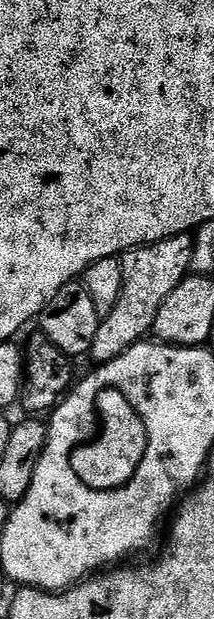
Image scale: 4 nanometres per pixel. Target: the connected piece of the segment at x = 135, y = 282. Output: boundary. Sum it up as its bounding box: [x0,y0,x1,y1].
[89,233,194,363]

